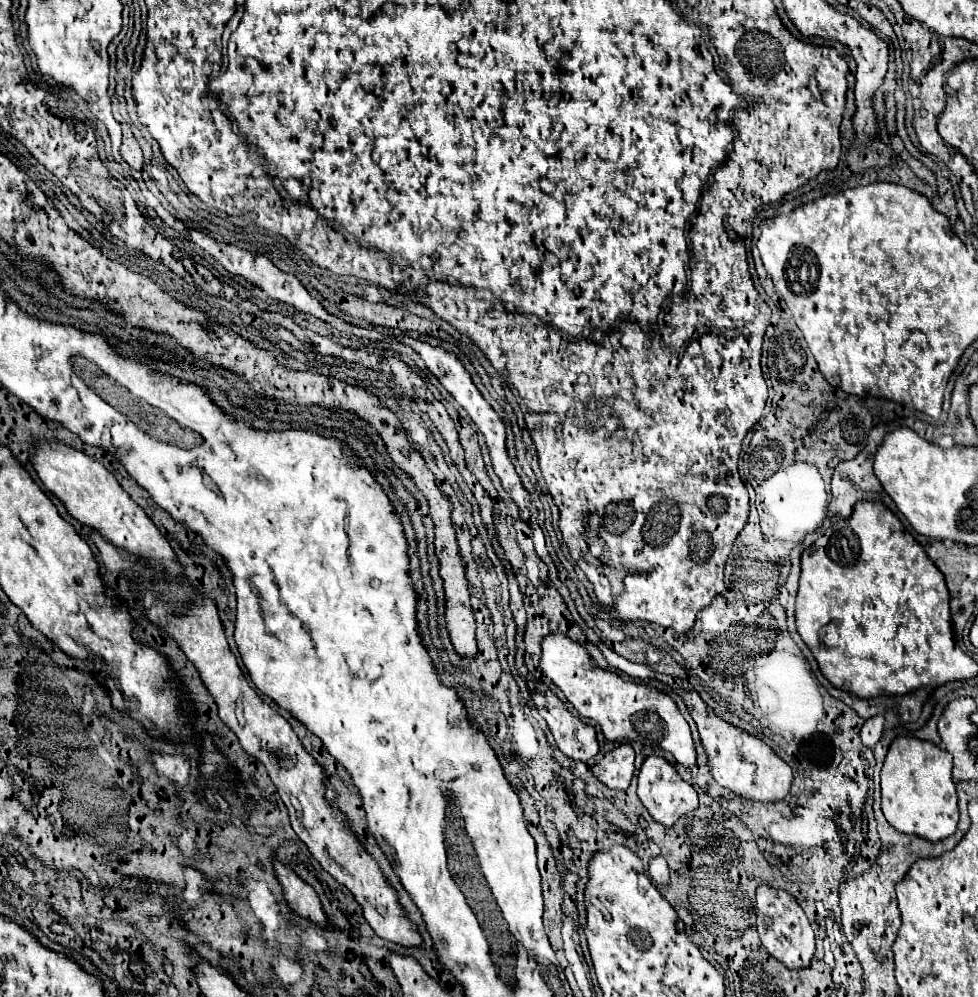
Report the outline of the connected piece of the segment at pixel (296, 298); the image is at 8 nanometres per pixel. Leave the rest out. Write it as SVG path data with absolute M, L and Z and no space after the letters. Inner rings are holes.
M211 238L211 248L209 248L209 244L205 244L203 250L205 250L207 254L211 254L219 264L223 264L223 268L227 268L227 272L245 278L245 280L251 282L253 286L261 288L269 298L279 300L279 302L285 302L285 304L293 306L295 310L305 312L305 314L311 314L311 316L315 316L315 318L321 318L323 322L331 324L333 328L341 330L341 324L344 324L344 321L336 316L327 314L325 308L323 308L315 298L309 296L309 292L305 290L305 286L303 286L295 276L291 276L291 274L287 274L287 272L281 272L281 270L279 270L267 256L263 256L263 254L251 254L251 252L239 248L239 246L233 246L233 244L221 244L221 242L213 240L213 238ZM217 256L219 256L219 258L217 258ZM223 256L225 256L225 258L223 258Z

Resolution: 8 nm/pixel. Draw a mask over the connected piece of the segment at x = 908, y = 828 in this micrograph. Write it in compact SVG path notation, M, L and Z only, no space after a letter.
M909 736L893 738L881 770L881 810L887 822L897 832L915 834L931 842L949 838L959 822L951 768L951 754L933 742Z

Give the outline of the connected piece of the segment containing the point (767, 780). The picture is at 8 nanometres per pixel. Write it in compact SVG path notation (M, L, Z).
M701 714L701 720L695 720L695 724L709 758L709 772L717 784L757 802L781 802L789 794L793 770L765 742L723 722L715 714Z

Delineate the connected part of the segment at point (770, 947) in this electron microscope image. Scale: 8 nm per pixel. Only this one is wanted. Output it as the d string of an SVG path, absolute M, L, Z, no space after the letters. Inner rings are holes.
M763 884L757 888L755 908L757 908L757 932L759 932L759 938L765 946L765 950L775 960L785 964L789 970L807 968L815 954L815 932L803 912L803 908L797 904L795 896L791 896L785 890L777 890L777 888Z

